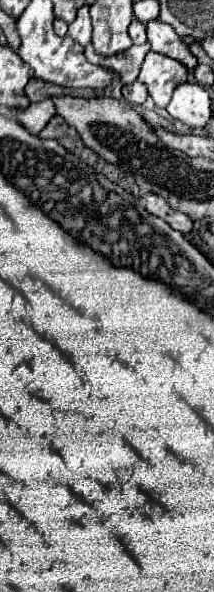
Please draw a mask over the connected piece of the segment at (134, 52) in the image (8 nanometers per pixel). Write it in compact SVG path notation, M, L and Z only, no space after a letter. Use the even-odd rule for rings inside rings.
M144 43L144 45L132 45L130 49L126 49L122 53L104 57L104 55L98 55L92 49L92 45L88 45L86 47L86 57L88 57L90 63L96 63L96 65L102 65L106 69L116 71L120 75L122 83L132 83L138 77L142 61L144 61L144 57L146 57L148 51L150 51L150 45Z

